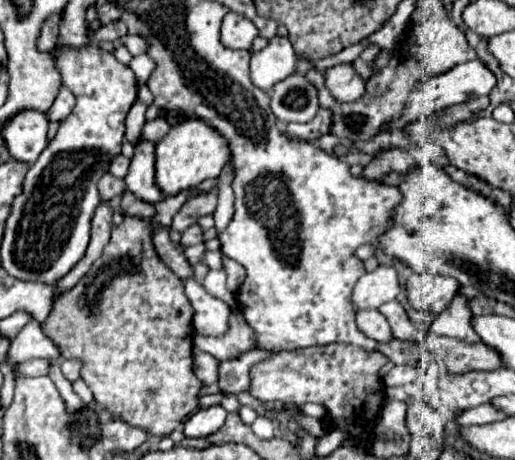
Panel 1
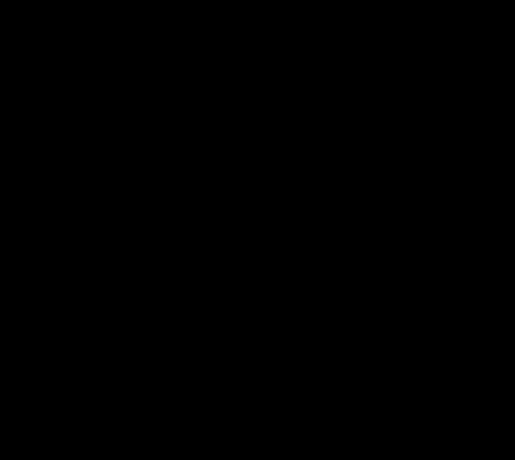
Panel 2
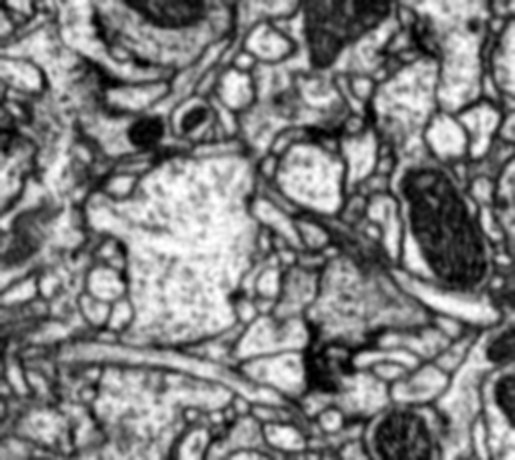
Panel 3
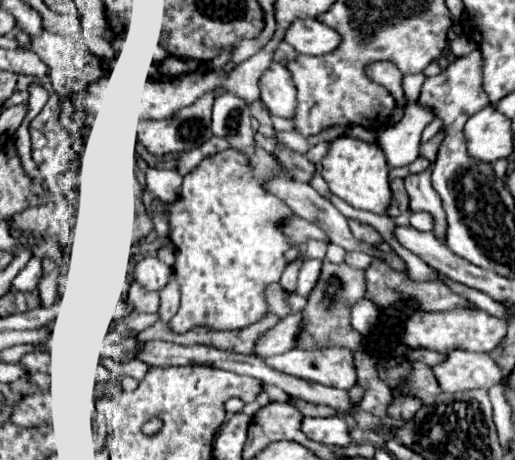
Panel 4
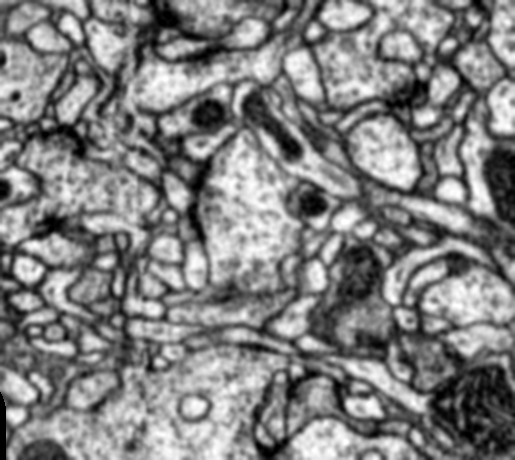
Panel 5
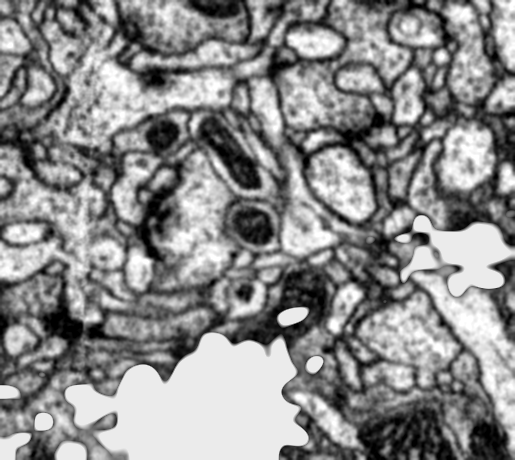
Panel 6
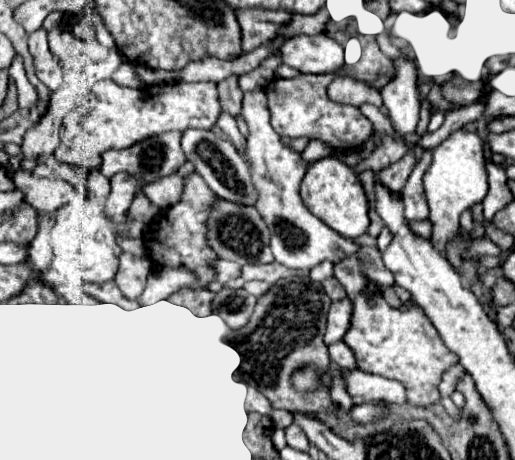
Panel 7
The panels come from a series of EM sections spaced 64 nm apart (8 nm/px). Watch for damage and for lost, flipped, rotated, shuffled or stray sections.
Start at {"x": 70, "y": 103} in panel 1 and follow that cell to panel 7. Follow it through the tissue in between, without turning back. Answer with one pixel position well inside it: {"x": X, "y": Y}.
{"x": 457, "y": 179}

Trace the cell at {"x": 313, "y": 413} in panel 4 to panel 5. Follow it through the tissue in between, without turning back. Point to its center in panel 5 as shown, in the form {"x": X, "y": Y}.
{"x": 355, "y": 387}

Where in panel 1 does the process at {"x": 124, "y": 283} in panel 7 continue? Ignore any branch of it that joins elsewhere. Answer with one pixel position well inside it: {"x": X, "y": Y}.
{"x": 371, "y": 324}

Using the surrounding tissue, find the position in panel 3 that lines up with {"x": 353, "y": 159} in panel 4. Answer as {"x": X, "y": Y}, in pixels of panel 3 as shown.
{"x": 312, "y": 167}

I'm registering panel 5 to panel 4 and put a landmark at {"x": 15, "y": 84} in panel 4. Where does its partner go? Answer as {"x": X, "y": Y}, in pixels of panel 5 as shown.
{"x": 68, "y": 72}

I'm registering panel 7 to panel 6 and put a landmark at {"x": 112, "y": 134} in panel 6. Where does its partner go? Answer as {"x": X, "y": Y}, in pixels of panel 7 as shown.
{"x": 105, "y": 150}

